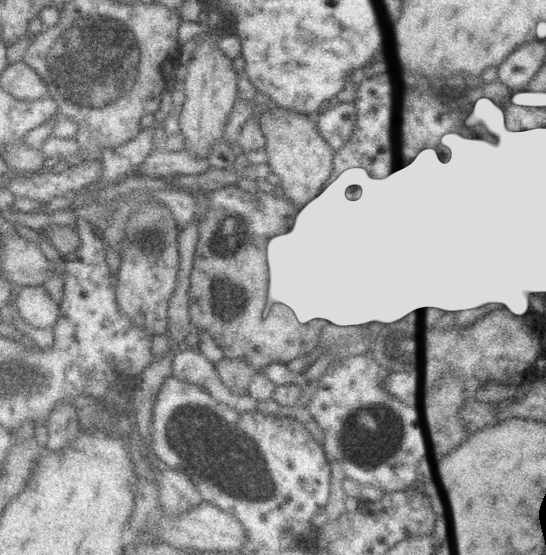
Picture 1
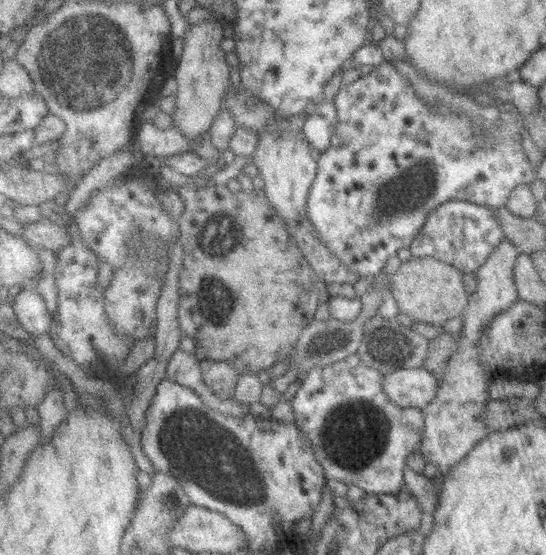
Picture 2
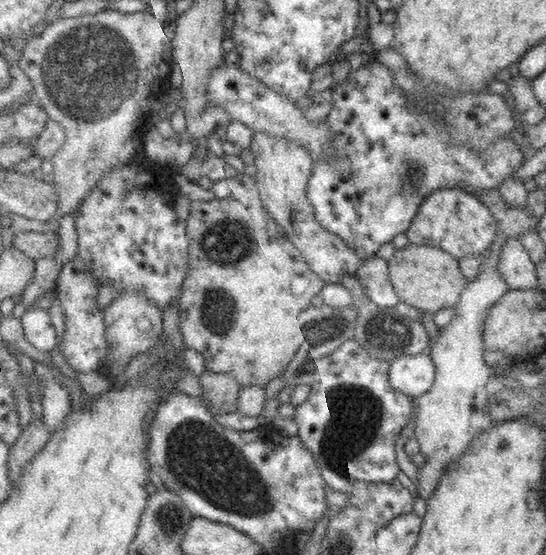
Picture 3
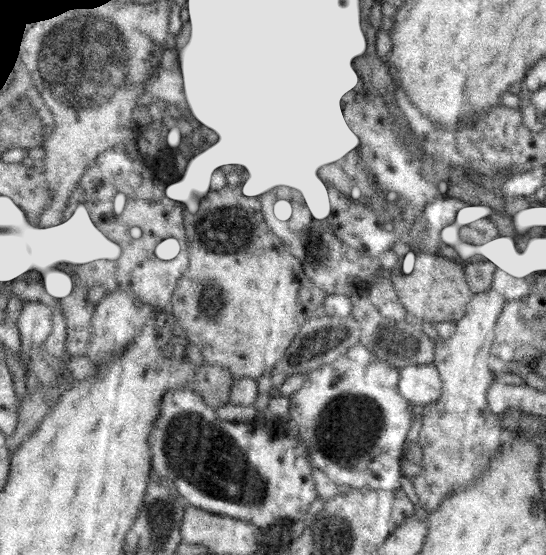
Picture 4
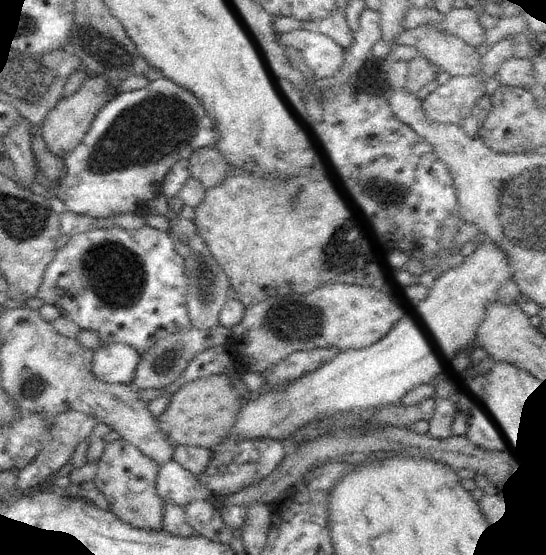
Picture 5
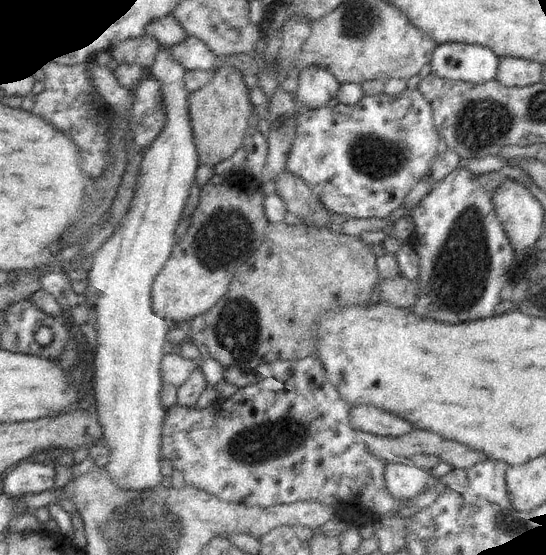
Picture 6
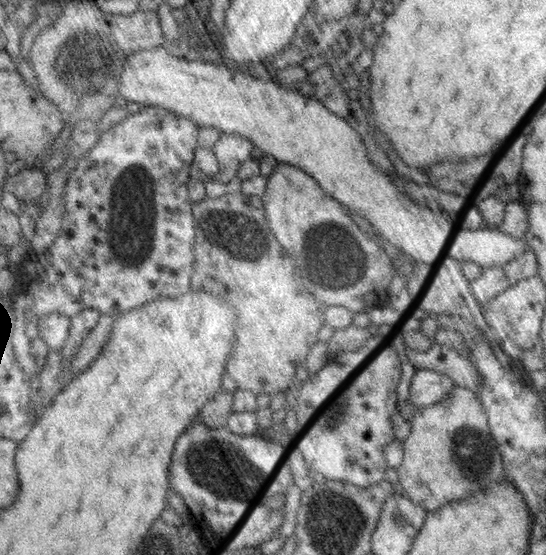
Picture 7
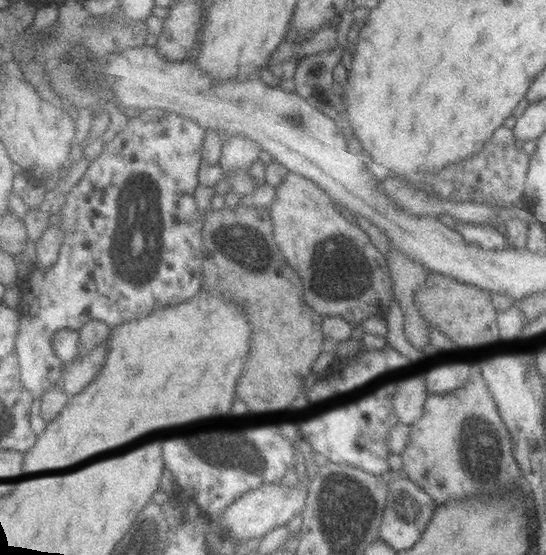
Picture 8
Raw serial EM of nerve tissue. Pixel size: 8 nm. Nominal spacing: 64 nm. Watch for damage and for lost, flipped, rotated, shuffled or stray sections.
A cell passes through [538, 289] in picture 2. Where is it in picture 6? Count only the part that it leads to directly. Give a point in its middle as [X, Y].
[194, 53]

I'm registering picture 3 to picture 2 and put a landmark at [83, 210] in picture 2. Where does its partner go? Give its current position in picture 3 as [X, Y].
[87, 221]

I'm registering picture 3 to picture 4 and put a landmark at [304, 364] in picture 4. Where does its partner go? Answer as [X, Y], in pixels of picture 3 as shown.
[308, 375]

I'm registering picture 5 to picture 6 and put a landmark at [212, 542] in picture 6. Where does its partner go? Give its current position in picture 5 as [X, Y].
[496, 154]

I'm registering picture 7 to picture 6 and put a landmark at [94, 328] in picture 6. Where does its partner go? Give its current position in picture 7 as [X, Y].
[299, 91]

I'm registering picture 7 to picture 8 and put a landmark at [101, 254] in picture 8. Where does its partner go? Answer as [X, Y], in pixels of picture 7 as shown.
[94, 243]

